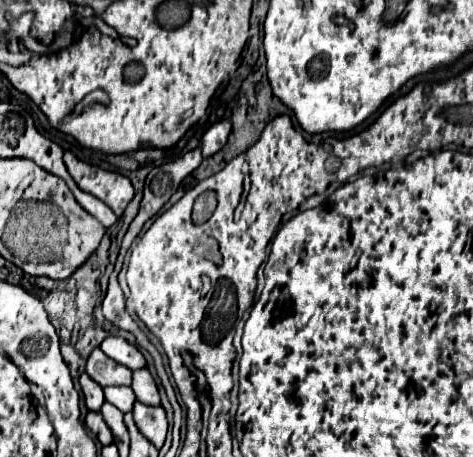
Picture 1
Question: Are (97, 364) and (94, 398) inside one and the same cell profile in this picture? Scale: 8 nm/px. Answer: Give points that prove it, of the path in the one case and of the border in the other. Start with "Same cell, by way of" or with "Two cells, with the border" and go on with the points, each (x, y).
Two cells, with the border (84, 373), (87, 373), (93, 380), (95, 380), (95, 382), (97, 382), (97, 384), (100, 384), (103, 387)

